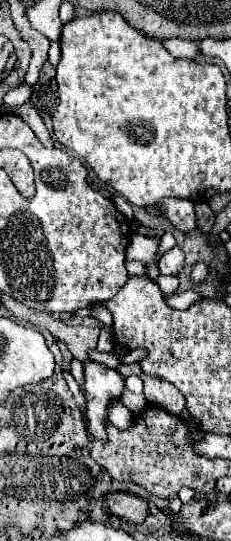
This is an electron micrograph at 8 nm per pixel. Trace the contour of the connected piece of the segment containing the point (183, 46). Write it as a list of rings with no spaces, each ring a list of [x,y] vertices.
[[[157,39],[161,45],[165,45],[169,49],[171,55],[175,57],[189,57],[189,59],[195,59],[197,55],[197,43],[191,43],[191,41],[183,41],[183,39]]]

